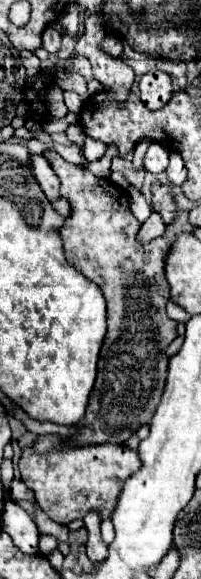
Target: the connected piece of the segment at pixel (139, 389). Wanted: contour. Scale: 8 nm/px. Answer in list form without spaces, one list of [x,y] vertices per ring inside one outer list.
[[[47,152],[45,158],[53,166],[55,174],[61,180],[61,196],[71,202],[71,216],[61,228],[65,258],[71,266],[75,266],[85,278],[97,284],[107,300],[107,334],[99,356],[97,380],[89,396],[85,418],[77,424],[75,444],[71,436],[71,446],[93,446],[93,444],[125,444],[143,424],[149,424],[153,418],[153,410],[157,410],[157,402],[161,400],[165,378],[167,378],[167,362],[165,348],[177,338],[177,322],[169,320],[165,314],[165,304],[169,302],[169,286],[165,280],[165,256],[169,252],[169,240],[155,238],[149,244],[137,242],[137,232],[141,224],[129,210],[127,192],[112,182],[103,182],[93,176],[85,166],[73,166],[65,162],[57,152]]]

